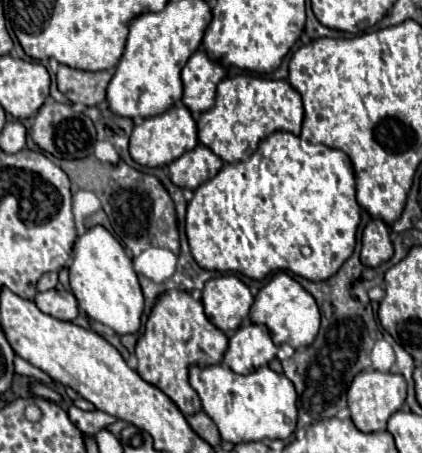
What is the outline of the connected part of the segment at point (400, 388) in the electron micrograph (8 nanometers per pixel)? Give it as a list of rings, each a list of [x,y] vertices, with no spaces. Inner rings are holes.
[[[368,369],[356,375],[356,379],[348,389],[348,409],[352,413],[352,421],[364,433],[384,431],[388,417],[394,411],[398,411],[404,405],[404,401],[406,401],[406,383],[404,383],[404,377],[398,373],[380,373],[380,371]]]

